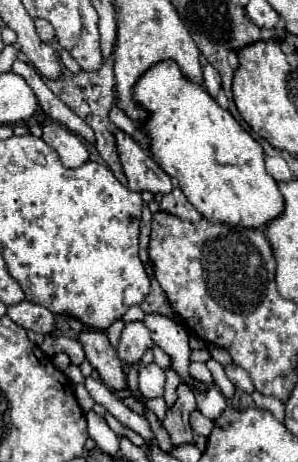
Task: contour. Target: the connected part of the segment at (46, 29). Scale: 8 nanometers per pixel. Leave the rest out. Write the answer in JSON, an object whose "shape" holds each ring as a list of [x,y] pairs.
{"shape":[[[35,19],[35,27],[37,27],[37,35],[41,37],[41,41],[49,43],[49,41],[55,37],[55,29],[53,29],[53,25],[51,25],[49,21],[45,21],[45,19]]]}

